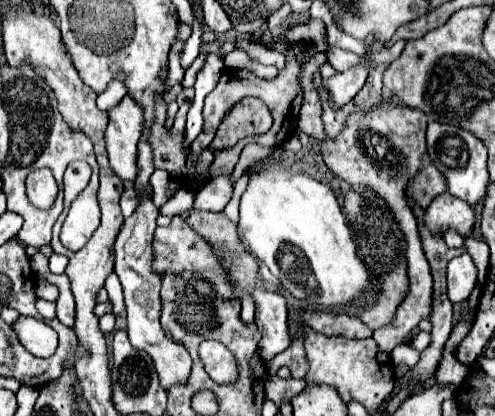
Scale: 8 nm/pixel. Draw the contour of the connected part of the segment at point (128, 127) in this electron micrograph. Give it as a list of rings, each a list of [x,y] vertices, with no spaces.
[[[124,96],[122,102],[114,108],[108,110],[108,128],[106,128],[106,148],[108,148],[108,158],[110,158],[110,166],[112,170],[122,178],[122,180],[130,180],[134,182],[136,178],[136,144],[142,132],[142,108],[138,104],[134,104],[132,98]]]

